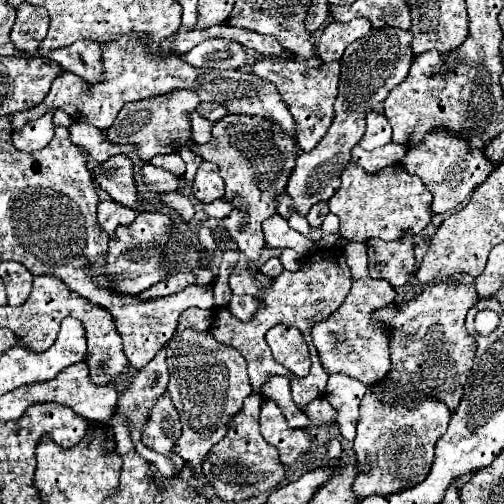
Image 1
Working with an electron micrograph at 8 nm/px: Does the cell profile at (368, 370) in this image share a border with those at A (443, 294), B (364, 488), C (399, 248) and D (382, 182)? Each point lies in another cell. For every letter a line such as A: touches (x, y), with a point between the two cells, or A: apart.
A: touches (390, 333)
B: touches (377, 381)
C: touches (368, 269)
D: touches (355, 241)

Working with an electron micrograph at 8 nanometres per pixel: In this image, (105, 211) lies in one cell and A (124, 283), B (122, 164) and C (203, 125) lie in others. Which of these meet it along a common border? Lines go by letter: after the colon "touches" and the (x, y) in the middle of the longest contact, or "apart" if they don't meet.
A: touches (124, 226)
B: touches (124, 205)
C: apart

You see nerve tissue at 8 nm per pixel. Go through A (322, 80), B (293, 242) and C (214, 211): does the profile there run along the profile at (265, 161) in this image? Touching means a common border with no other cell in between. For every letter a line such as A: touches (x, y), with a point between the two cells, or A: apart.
A: touches (297, 144)
B: touches (261, 227)
C: touches (229, 213)

